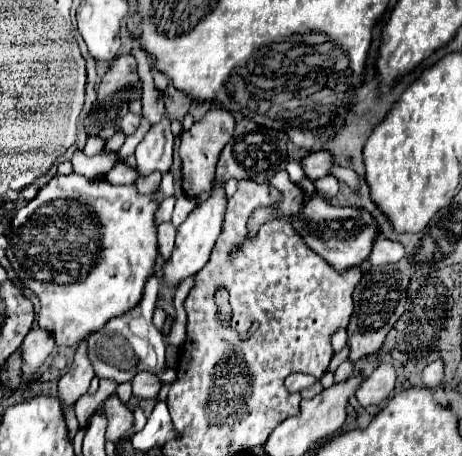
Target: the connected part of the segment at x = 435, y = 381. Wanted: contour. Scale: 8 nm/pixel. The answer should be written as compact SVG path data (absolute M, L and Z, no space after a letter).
M431 363L423 371L423 383L427 387L439 387L441 385L441 377L443 377L443 363Z

